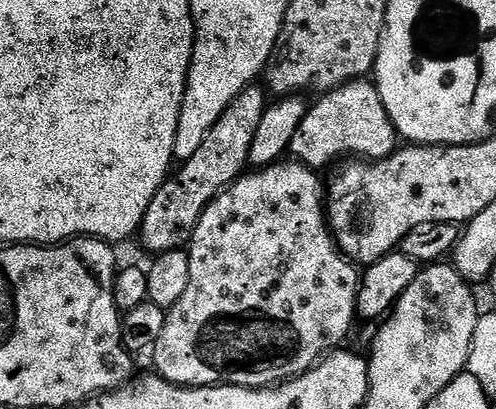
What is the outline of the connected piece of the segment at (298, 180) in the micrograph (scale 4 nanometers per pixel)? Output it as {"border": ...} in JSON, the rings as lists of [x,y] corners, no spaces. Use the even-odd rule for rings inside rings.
{"border":[[[280,159],[274,165],[244,172],[242,177],[235,180],[228,189],[222,189],[205,207],[186,246],[189,255],[189,284],[185,286],[181,299],[177,299],[175,306],[167,310],[165,331],[161,331],[161,339],[157,339],[153,347],[153,369],[160,377],[174,385],[236,385],[250,389],[268,389],[271,385],[279,385],[282,381],[292,381],[299,377],[323,360],[328,353],[344,344],[343,340],[351,333],[351,324],[357,321],[356,305],[361,273],[344,257],[335,244],[335,238],[331,236],[325,216],[325,185],[322,180],[319,182],[319,177],[316,170],[310,169],[301,161]]]}

